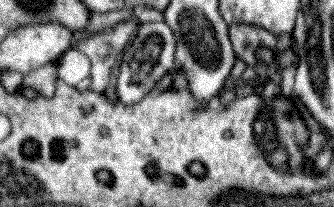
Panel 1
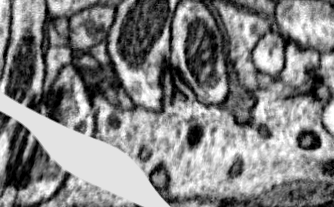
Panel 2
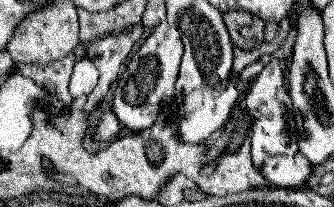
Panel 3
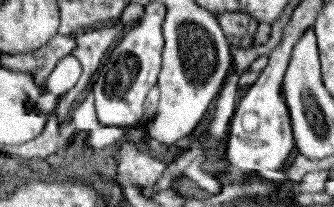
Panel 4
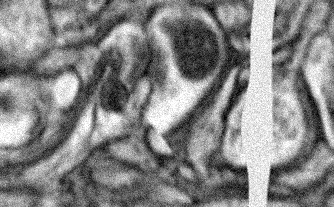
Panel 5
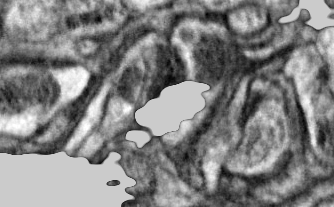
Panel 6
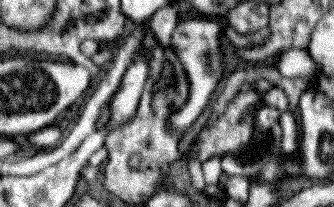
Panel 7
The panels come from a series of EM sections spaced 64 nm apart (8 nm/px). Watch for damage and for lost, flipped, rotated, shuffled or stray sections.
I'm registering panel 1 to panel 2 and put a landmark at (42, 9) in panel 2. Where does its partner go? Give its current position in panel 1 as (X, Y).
(300, 22)

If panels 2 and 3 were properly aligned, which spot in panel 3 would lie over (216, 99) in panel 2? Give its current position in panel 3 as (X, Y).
(131, 116)

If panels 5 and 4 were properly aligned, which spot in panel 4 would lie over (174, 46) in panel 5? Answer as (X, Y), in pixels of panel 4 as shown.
(181, 53)

